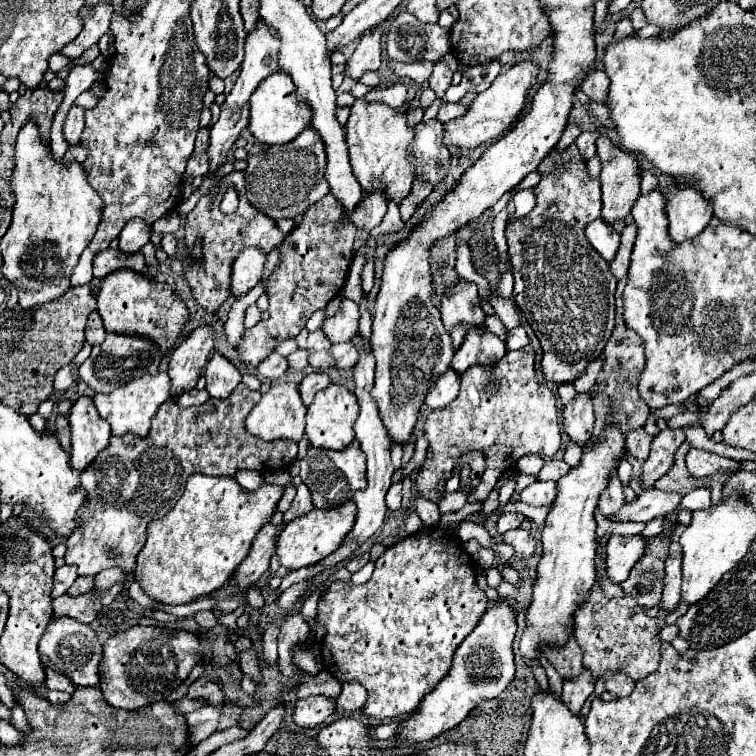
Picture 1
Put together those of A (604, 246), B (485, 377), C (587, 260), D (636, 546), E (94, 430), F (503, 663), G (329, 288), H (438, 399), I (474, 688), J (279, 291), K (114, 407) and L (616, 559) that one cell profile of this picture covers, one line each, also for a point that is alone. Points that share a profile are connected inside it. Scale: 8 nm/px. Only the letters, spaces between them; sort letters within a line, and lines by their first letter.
A
B
C
D L
E
F I
G J
H
K

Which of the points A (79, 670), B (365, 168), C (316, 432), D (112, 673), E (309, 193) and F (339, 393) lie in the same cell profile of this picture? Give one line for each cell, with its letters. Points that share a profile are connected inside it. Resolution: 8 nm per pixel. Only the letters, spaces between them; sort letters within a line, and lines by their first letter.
A
B
C F
D
E

